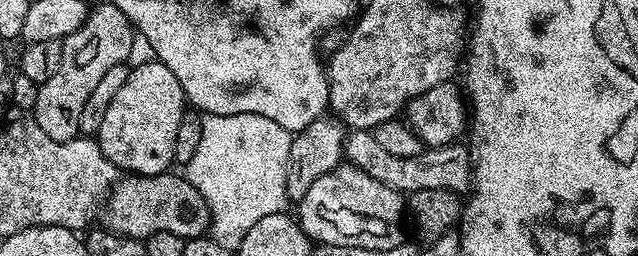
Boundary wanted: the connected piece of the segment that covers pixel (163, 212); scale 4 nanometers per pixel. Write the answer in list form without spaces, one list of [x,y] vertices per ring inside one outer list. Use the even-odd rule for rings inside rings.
[[[166,171],[150,177],[122,176],[103,202],[103,208],[99,213],[100,224],[112,233],[118,233],[124,237],[144,239],[159,231],[171,231],[171,235],[179,235],[186,239],[206,236],[209,232],[207,201],[203,199],[203,195],[199,195],[199,191],[195,191],[195,187],[180,172],[173,172]]]

